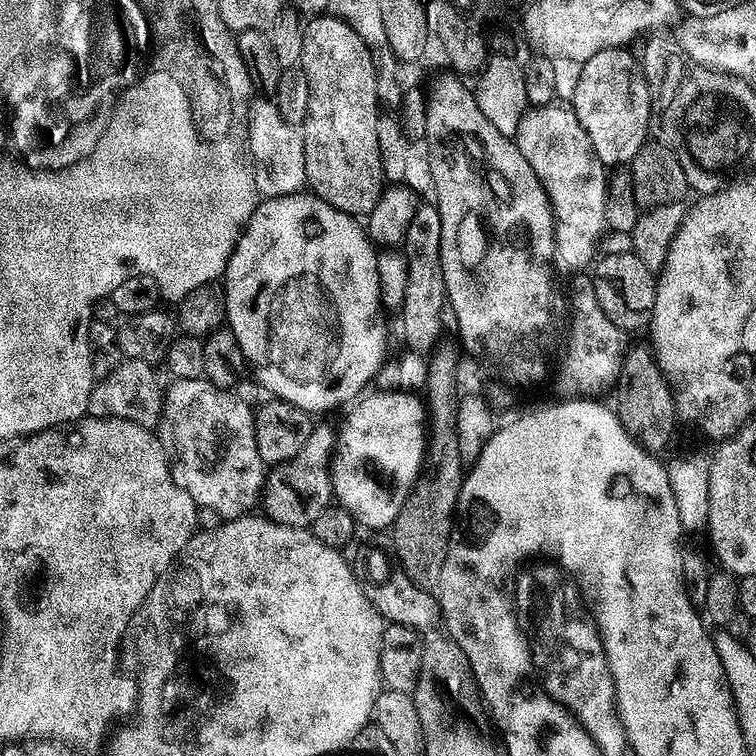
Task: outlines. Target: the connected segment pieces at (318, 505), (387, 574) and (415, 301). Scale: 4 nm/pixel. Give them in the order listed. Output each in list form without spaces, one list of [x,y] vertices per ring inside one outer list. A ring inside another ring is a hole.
[[[313,423],[312,433],[306,442],[306,446],[302,446],[302,450],[298,450],[296,457],[292,460],[287,460],[285,464],[275,465],[267,473],[267,481],[264,483],[262,495],[263,515],[267,516],[275,524],[311,529],[314,518],[318,518],[318,514],[322,514],[322,510],[329,508],[334,500],[334,493],[332,491],[332,462],[337,447],[337,429],[332,429],[328,424]]]
[[[386,547],[372,548],[368,553],[360,552],[354,559],[354,575],[362,586],[370,606],[389,624],[401,624],[417,630],[425,630],[441,619],[440,605],[435,595],[419,588],[407,577],[397,563],[395,555]]]
[[[422,202],[410,218],[410,226],[404,235],[402,255],[406,264],[406,298],[400,307],[398,319],[404,327],[404,340],[413,352],[431,353],[440,327],[446,320],[448,291],[442,274],[442,218],[435,204]]]

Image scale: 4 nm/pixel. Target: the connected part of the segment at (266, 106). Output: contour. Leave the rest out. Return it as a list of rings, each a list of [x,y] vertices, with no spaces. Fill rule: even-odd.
[[[253,99],[248,106],[248,155],[252,157],[254,182],[261,197],[285,196],[307,185],[304,134],[299,127],[282,118],[275,99]]]

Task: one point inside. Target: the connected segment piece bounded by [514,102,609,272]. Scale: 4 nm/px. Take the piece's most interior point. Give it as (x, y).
(551, 138)

